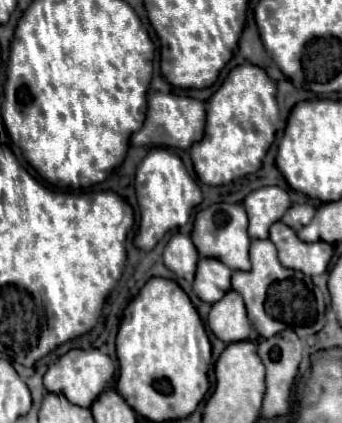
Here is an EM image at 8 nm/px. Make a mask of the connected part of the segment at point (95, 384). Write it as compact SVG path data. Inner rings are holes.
M70 349L66 355L62 355L54 365L48 367L44 375L44 387L50 393L64 395L70 403L76 403L78 407L90 407L96 401L96 395L104 391L114 377L114 363L108 355L100 353L98 349Z

